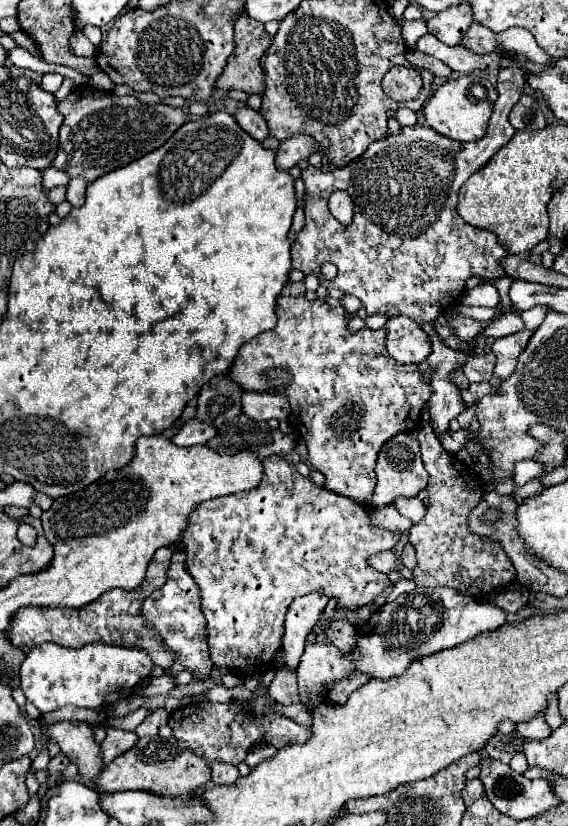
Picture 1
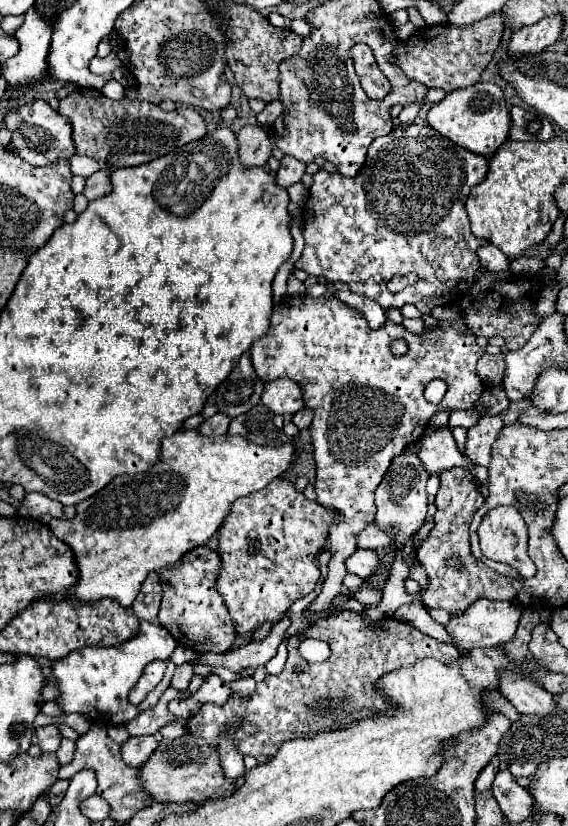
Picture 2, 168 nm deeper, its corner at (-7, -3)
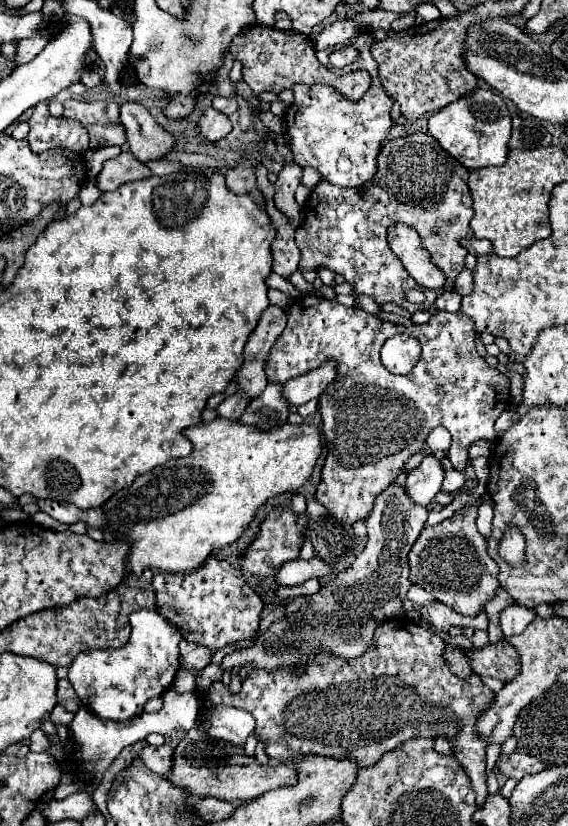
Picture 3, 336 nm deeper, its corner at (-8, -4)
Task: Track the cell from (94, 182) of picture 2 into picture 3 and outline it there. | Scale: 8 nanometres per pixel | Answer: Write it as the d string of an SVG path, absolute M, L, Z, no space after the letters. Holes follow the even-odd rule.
M124 151L120 157L104 161L104 167L96 177L96 187L100 191L114 191L122 183L144 179L144 177L150 177L150 169L138 163L130 151Z

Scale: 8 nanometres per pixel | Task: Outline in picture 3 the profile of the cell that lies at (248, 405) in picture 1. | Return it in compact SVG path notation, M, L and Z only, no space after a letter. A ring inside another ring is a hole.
M326 361L318 369L286 381L284 389L282 389L284 399L288 401L288 405L300 407L300 405L312 401L314 397L318 397L326 389L326 385L334 381L334 377L336 377L336 365L334 365L334 361Z

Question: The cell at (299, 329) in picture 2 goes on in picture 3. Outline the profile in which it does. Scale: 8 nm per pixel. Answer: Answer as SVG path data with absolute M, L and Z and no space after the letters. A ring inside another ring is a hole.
M300 295L292 299L286 309L288 323L270 357L266 361L268 383L286 383L290 377L298 377L310 369L320 367L326 361L336 361L336 381L332 381L326 391L318 397L318 413L322 417L322 431L326 437L326 463L322 467L322 479L316 491L316 499L328 509L338 521L356 523L368 517L374 499L386 489L402 471L404 463L422 449L426 435L434 427L448 427L452 435L452 447L448 449L448 459L454 469L464 469L468 465L468 449L476 441L494 441L494 421L506 409L510 397L510 381L504 373L492 369L476 349L476 331L470 317L464 313L438 311L424 325L394 325L366 313L364 309L344 307L336 299L328 301L316 295ZM398 333L408 333L422 345L422 355L418 365L408 375L390 373L380 361L380 347L388 337Z

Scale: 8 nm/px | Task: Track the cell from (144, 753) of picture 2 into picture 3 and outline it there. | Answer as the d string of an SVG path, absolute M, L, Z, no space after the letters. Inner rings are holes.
M146 743L138 755L138 761L142 761L150 771L166 775L172 765L172 747L168 743L164 743L160 747Z

